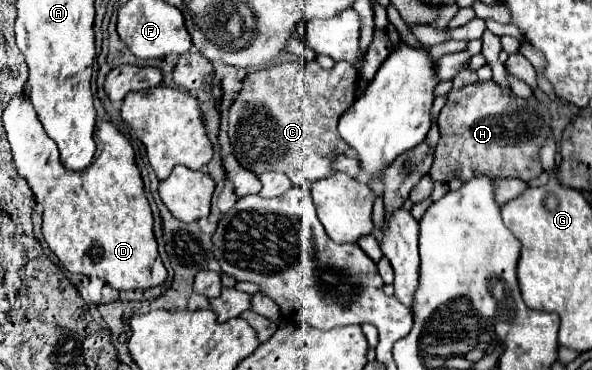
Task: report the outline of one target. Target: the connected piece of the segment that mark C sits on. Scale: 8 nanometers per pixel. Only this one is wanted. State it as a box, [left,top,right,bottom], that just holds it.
[229,60,359,188]

